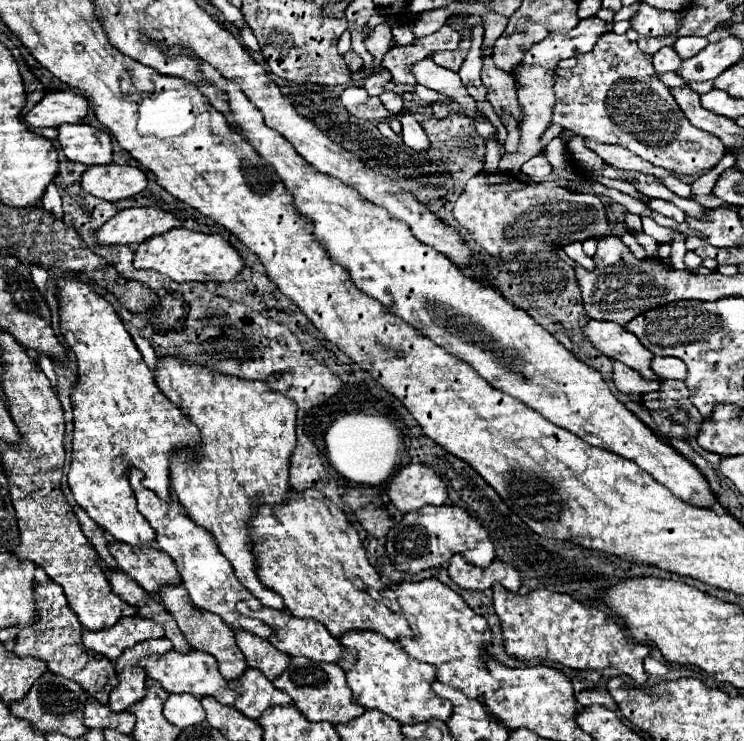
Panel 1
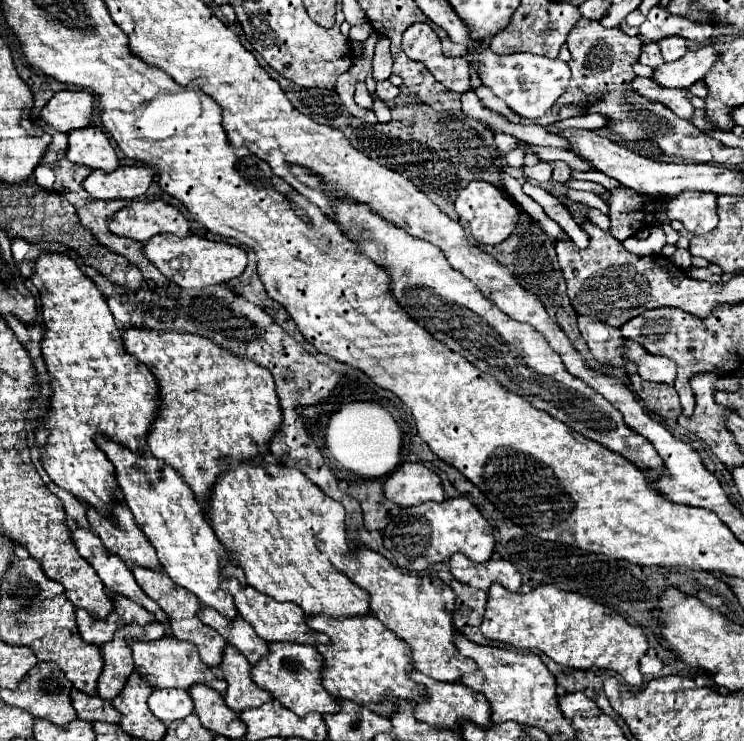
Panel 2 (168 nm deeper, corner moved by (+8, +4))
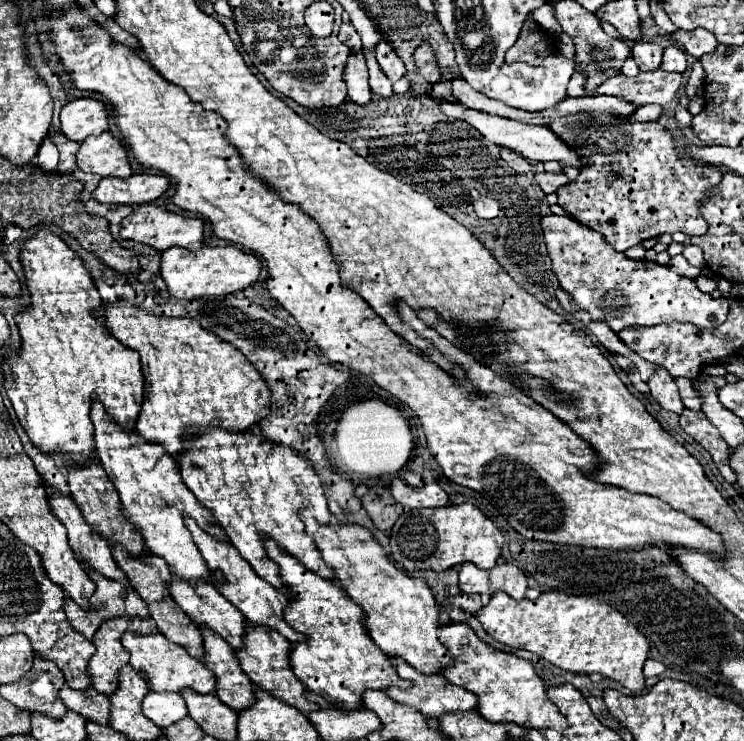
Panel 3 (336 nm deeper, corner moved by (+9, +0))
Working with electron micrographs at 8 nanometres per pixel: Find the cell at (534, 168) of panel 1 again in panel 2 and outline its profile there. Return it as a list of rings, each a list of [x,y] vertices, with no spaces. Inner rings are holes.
[[[540,161],[534,167],[524,167],[524,175],[534,181],[550,181],[552,179],[552,165]]]

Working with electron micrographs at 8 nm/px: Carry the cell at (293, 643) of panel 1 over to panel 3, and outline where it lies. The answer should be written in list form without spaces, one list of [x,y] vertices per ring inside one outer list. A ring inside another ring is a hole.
[[[187,519],[187,529],[191,531],[191,537],[193,537],[199,553],[203,553],[203,559],[207,561],[207,567],[209,567],[211,571],[215,571],[215,569],[221,569],[221,571],[223,571],[223,575],[225,575],[227,581],[217,587],[219,593],[221,593],[227,601],[233,603],[233,605],[245,615],[245,619],[247,619],[249,623],[271,627],[271,629],[279,631],[279,633],[293,645],[307,639],[304,634],[289,627],[289,625],[285,623],[285,619],[283,619],[283,611],[285,611],[285,607],[289,605],[289,599],[287,599],[283,593],[279,593],[273,585],[269,585],[265,579],[261,579],[261,577],[251,569],[251,565],[239,555],[239,551],[237,551],[231,543],[215,541],[215,539],[209,537],[205,531],[201,531],[201,529],[195,525],[195,521],[191,521],[191,519]]]

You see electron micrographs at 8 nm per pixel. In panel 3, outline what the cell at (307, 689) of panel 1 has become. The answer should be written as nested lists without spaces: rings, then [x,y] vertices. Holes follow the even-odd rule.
[[[247,625],[247,639],[245,639],[245,647],[237,651],[239,657],[239,665],[241,669],[249,675],[249,679],[263,691],[267,691],[271,697],[299,709],[301,713],[309,713],[319,709],[317,703],[311,703],[305,697],[305,685],[293,675],[293,671],[289,669],[289,653],[291,653],[291,643],[287,639],[283,639],[279,633],[275,633],[275,629],[267,629],[267,627],[257,627],[257,625]]]

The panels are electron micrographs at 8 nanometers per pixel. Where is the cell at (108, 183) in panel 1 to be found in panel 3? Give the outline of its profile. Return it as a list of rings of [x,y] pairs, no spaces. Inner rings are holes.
[[[131,175],[127,179],[105,177],[93,191],[95,201],[115,205],[141,205],[155,201],[167,191],[169,179],[165,175]]]

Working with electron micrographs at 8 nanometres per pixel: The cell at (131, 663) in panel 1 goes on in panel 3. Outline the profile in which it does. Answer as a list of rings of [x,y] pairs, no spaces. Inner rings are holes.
[[[111,619],[105,621],[93,637],[97,653],[89,661],[89,673],[93,675],[93,689],[107,697],[119,685],[119,671],[129,663],[129,653],[121,645],[123,629],[123,621]]]

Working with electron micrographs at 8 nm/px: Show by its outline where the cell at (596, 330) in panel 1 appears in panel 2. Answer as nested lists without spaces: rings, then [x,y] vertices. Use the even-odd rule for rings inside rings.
[[[626,341],[624,351],[638,365],[642,379],[648,379],[648,381],[654,381],[654,383],[674,385],[676,363],[672,359],[650,355],[646,349],[642,349],[642,345],[636,345],[634,341]]]

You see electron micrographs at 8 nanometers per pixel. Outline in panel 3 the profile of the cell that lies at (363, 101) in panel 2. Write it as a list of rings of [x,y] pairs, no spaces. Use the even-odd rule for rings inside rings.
[[[353,51],[351,57],[347,59],[345,67],[345,83],[347,83],[347,93],[349,99],[357,105],[367,105],[371,101],[371,89],[367,83],[367,65],[365,57],[361,51]]]

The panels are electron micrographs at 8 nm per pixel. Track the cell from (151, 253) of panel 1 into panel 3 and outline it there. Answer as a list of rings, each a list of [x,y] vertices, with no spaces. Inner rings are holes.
[[[203,245],[197,251],[171,247],[161,253],[161,277],[169,285],[169,293],[177,299],[199,299],[241,291],[259,279],[259,271],[261,261],[255,255],[243,253],[237,247]]]

